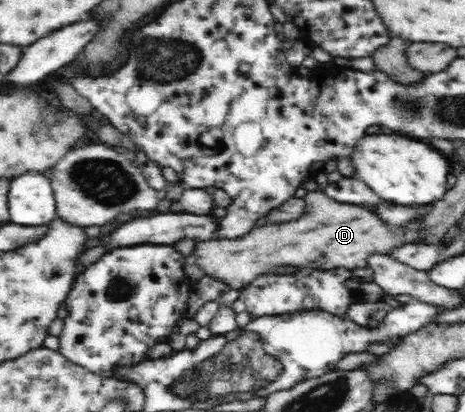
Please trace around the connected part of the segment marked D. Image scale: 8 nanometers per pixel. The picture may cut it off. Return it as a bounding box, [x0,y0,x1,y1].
[192,190,422,291]

